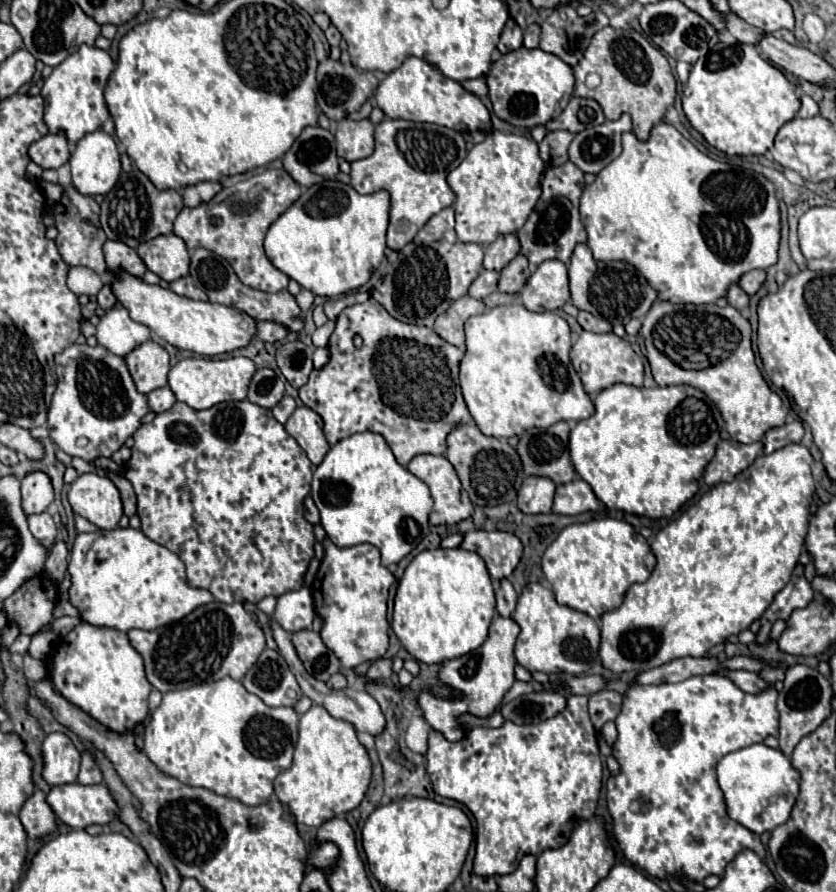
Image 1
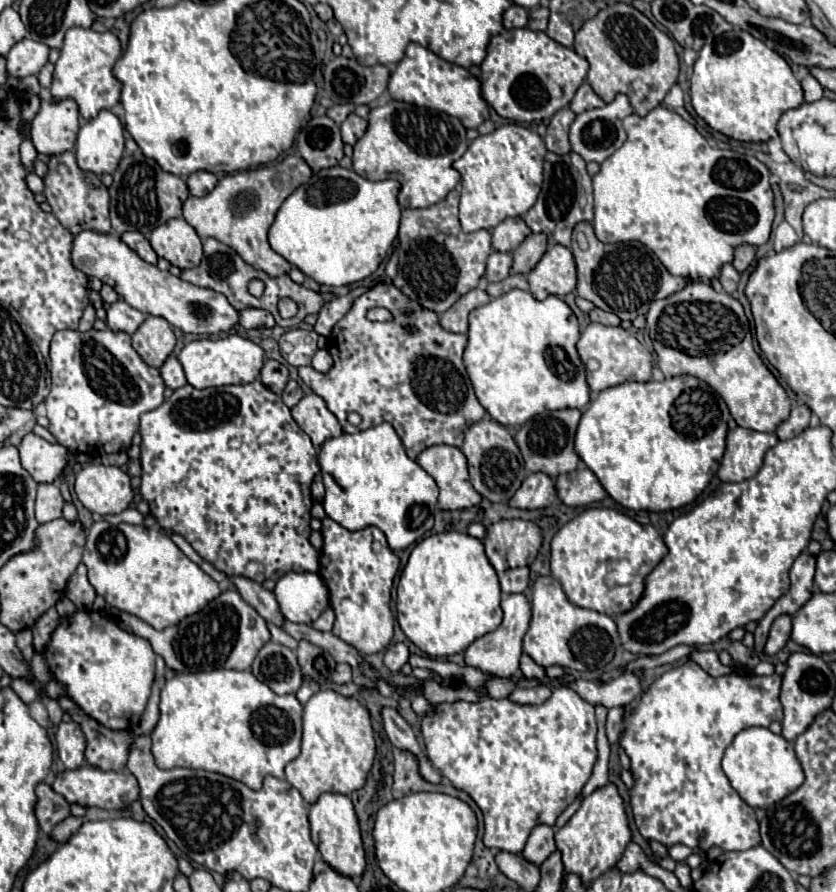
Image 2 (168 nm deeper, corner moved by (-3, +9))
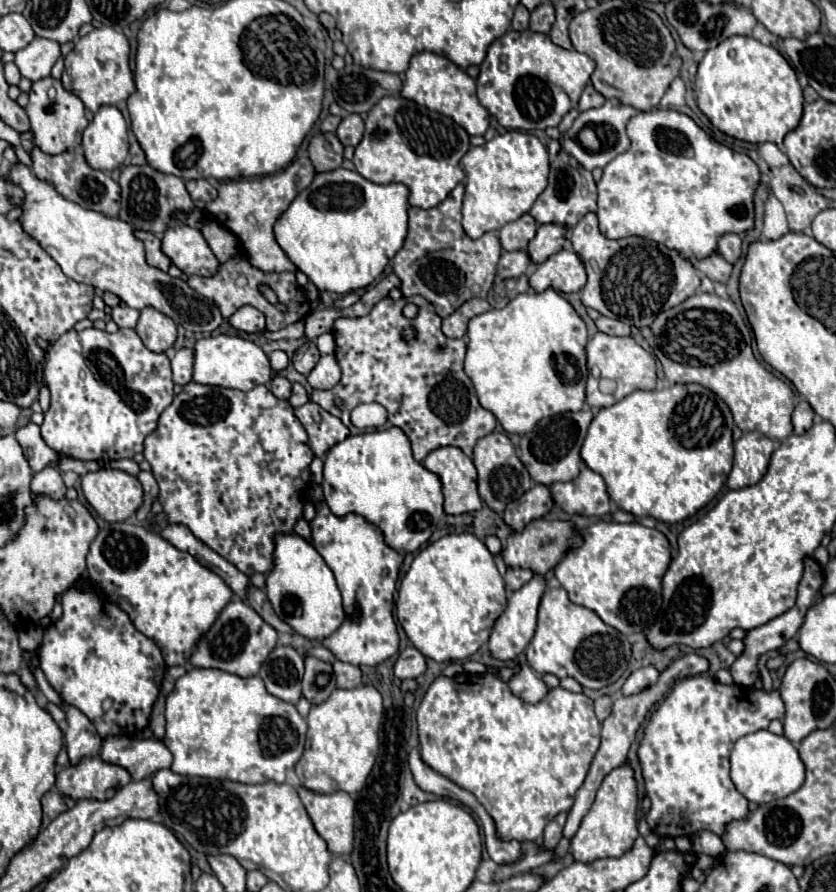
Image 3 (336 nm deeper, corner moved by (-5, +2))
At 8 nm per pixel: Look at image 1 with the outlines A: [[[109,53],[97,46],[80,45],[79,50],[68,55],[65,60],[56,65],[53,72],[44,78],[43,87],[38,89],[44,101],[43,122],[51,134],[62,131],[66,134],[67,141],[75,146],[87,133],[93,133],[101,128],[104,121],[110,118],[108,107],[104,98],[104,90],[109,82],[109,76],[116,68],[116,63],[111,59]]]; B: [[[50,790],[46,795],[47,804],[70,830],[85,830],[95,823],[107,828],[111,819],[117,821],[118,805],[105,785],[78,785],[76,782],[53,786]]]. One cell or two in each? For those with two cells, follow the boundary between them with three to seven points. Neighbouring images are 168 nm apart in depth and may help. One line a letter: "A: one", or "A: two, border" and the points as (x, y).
A: one
B: one

